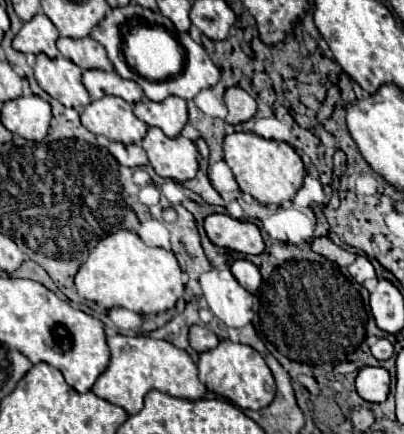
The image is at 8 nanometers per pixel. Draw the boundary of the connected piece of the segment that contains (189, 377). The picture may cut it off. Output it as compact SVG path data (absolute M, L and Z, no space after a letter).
M114 335L108 337L108 347L112 353L110 365L98 377L92 391L98 397L126 409L126 413L130 415L138 413L144 407L144 395L152 389L180 399L202 399L206 395L206 387L198 379L198 367L192 357L184 349L178 349L168 341L158 341L146 335Z

